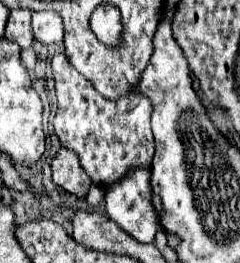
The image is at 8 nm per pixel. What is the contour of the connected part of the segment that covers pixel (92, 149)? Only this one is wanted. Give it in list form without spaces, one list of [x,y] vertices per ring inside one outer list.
[[[54,53],[52,57],[52,77],[56,81],[56,95],[58,95],[58,113],[54,119],[56,137],[60,139],[62,147],[78,153],[82,169],[96,185],[110,187],[122,177],[126,177],[126,173],[130,173],[132,169],[138,169],[138,167],[150,169],[152,157],[154,157],[154,139],[150,131],[152,107],[144,95],[126,93],[118,99],[102,99],[102,95],[94,91],[92,83],[88,79],[82,79],[82,75],[70,65],[66,55],[60,55],[60,53]]]

